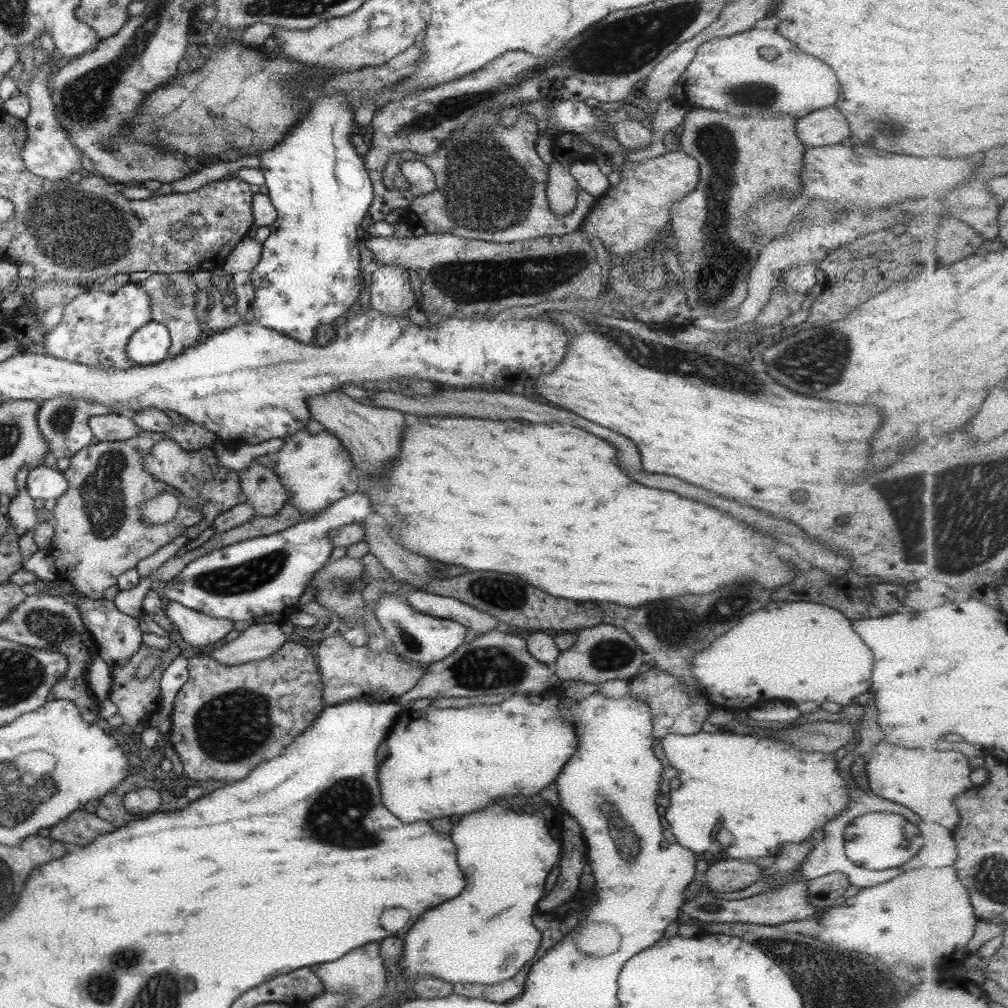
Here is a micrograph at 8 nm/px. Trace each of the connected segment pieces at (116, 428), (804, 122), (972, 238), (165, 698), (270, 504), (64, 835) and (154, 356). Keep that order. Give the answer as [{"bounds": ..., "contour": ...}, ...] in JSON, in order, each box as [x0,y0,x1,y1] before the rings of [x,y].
[{"bounds":[88,412,145,442],"contour":[[[117,412],[115,414],[90,416],[88,426],[92,436],[101,442],[118,442],[122,439],[145,435],[129,416],[124,417]]]},{"bounds":[795,106,850,147],"contour":[[[834,106],[812,110],[796,120],[795,134],[804,146],[822,147],[836,145],[850,132],[845,118]]]},{"bounds":[935,215,985,265],"contour":[[[951,215],[940,221],[935,235],[939,240],[936,248],[939,260],[941,264],[947,265],[963,260],[969,254],[975,254],[975,250],[985,242],[979,231]]]},{"bounds":[158,653,189,720],"contour":[[[181,653],[177,654],[177,657],[171,661],[161,675],[161,704],[158,713],[162,720],[170,716],[175,694],[177,694],[179,686],[183,686],[189,676],[187,665],[187,659]]]},{"bounds":[238,459,287,516],"contour":[[[253,459],[247,469],[238,472],[238,478],[239,488],[257,516],[273,516],[283,508],[287,498],[286,491],[271,469],[263,467]]]},{"bounds":[48,810,113,846],"contour":[[[77,810],[48,830],[48,838],[51,840],[85,846],[100,835],[111,833],[113,828],[109,826],[108,822],[103,822],[95,814],[87,814],[83,810]]]},{"bounds":[126,322,170,365],"contour":[[[147,322],[127,341],[126,358],[134,365],[158,364],[166,358],[170,346],[167,328],[159,322]]]}]

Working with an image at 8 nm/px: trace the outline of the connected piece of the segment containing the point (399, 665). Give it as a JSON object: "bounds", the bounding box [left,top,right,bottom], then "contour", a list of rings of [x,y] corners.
{"bounds":[315,636,425,707],"contour":[[[339,636],[325,638],[318,645],[315,656],[321,683],[321,701],[325,707],[353,698],[371,698],[375,702],[392,701],[411,690],[425,672],[425,668],[419,666],[419,663],[403,660],[390,648],[373,652],[365,645],[351,646]]]}

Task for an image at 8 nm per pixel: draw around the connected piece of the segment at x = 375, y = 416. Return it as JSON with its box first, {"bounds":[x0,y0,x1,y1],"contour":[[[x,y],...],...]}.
{"bounds":[305,391,405,476],"contour":[[[339,391],[307,398],[305,404],[305,416],[317,420],[325,431],[339,439],[352,464],[365,476],[383,474],[383,470],[387,470],[387,462],[391,462],[391,458],[399,454],[401,432],[405,426],[401,412],[353,400]]]}

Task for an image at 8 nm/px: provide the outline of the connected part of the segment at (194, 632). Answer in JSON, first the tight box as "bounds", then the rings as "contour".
{"bounds":[165,601,233,647],"contour":[[[169,601],[165,610],[165,615],[170,622],[177,626],[183,641],[192,647],[203,647],[216,640],[221,640],[233,629],[231,621],[205,615],[203,613],[184,608],[177,602]]]}

